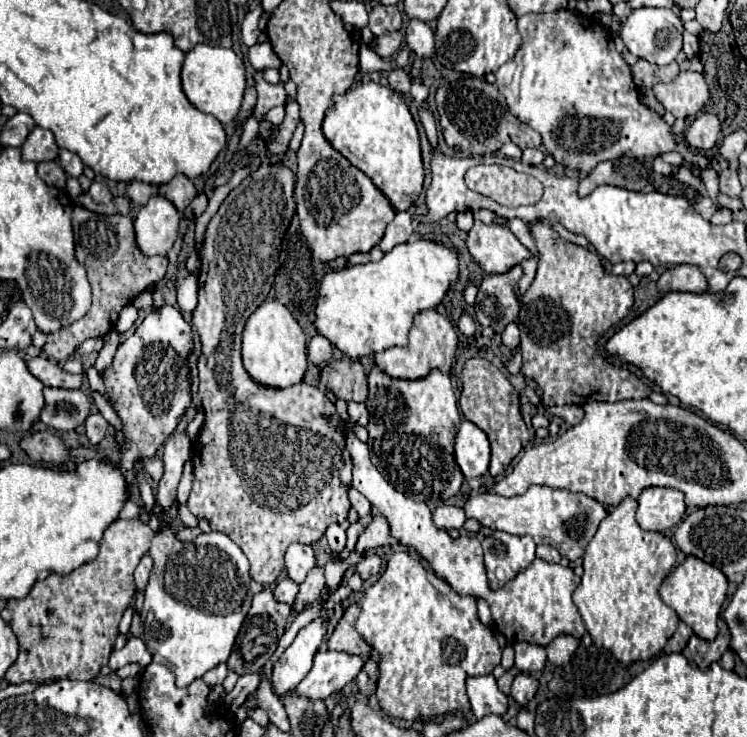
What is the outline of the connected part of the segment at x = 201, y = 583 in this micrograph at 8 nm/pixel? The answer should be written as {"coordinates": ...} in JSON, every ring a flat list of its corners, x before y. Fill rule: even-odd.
{"coordinates":[[175,433,165,443,165,449,163,449,165,473,159,481,159,489,157,489,157,497,155,497,157,505,161,507,161,529,157,531,157,535,151,541,149,555,153,557,155,563,153,563,149,583,145,587,145,603,141,609,141,619,143,619,141,639,145,639,145,645,147,645,149,653,153,655,153,661,161,663,173,671,175,683,179,687,187,687,191,681,203,677,209,669,213,669,215,665,229,659,229,653,233,651,235,637,243,625,243,619,251,607,251,597,253,597,253,593,249,591,249,581,251,581,249,561,247,561,245,553,225,533,217,533,217,531,201,533,193,543,185,545,173,535,173,531,165,523,169,509,177,501,177,483,179,483,183,465,189,459,189,447,191,447,191,439,187,437,187,433]]}

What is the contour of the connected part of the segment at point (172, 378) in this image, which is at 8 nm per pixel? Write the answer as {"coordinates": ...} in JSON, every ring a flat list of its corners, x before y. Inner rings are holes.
{"coordinates":[[167,305,147,313,135,333,119,345,113,365,103,373,107,393,115,401,117,415,125,425,123,437,127,449,119,449,125,469,133,469,135,461,153,457,191,405,191,383,187,379,187,355,191,347,191,327,179,309]]}

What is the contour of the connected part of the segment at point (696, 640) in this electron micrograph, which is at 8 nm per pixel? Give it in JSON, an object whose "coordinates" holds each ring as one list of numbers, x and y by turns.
{"coordinates":[[725,623,719,625,719,635,715,641,705,641,697,635,693,635,689,639,689,643,683,649,683,655,693,661,699,669,707,669,711,663,719,661,721,655,729,649,729,642,731,641,731,633,727,629]]}

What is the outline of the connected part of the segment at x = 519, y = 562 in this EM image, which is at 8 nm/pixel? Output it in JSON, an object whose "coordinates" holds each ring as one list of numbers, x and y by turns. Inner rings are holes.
{"coordinates":[[493,531,483,541,483,555,485,555,485,569,491,583,491,589,499,589,501,585,509,583,521,569,527,569,535,561,535,543,529,535,509,535,503,531]]}

